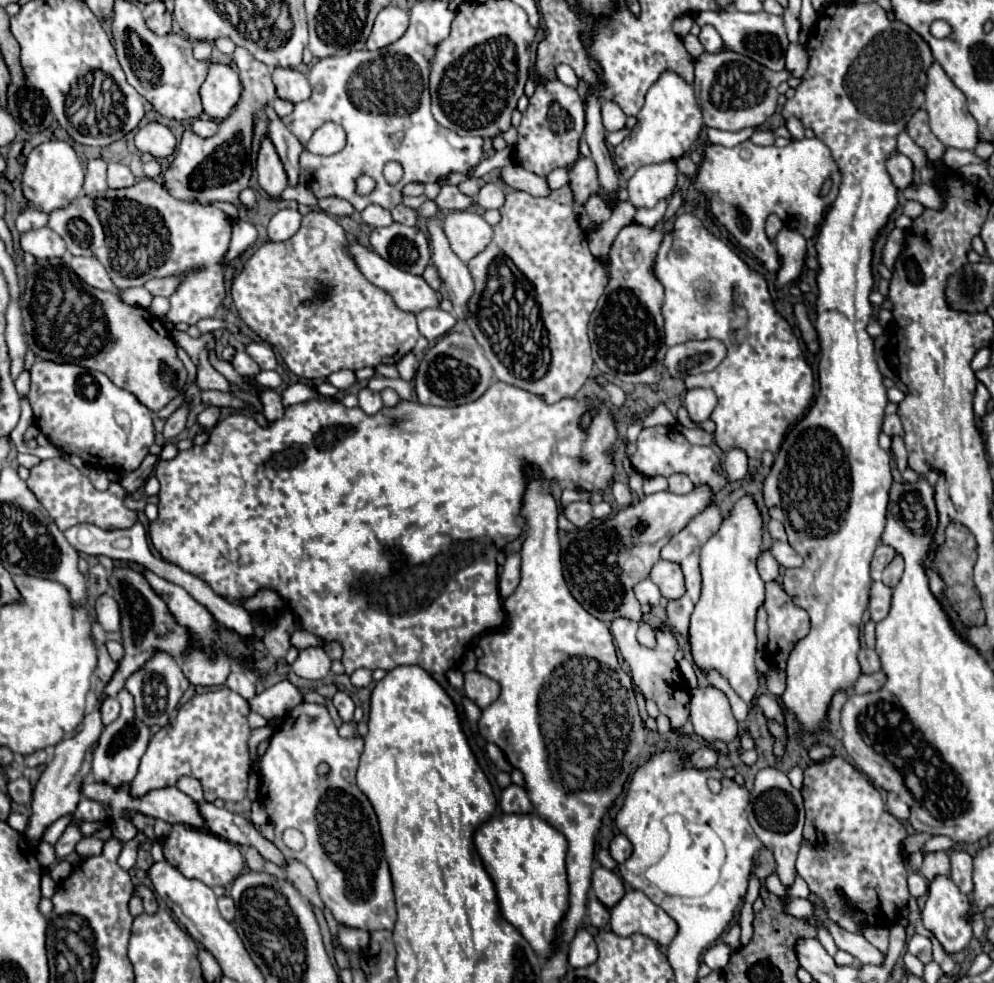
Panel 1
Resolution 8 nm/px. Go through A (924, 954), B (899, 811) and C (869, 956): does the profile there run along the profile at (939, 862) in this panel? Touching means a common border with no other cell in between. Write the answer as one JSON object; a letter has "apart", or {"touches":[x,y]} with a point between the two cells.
{"A":"apart","B":"apart","C":"apart"}

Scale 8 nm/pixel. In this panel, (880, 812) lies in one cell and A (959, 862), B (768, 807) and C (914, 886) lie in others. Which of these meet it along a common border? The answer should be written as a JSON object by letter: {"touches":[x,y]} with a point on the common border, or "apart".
{"A":"apart","B":{"touches":[804,808]},"C":{"touches":[906,884]}}

